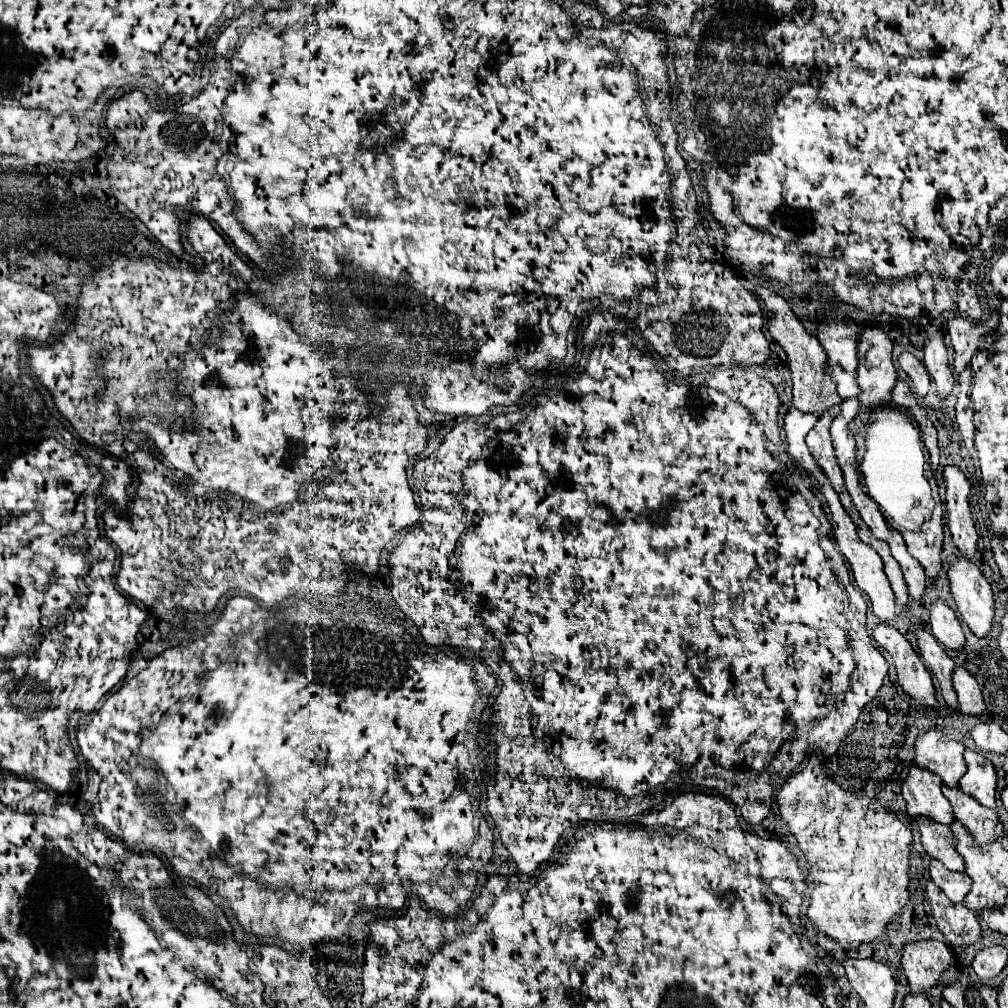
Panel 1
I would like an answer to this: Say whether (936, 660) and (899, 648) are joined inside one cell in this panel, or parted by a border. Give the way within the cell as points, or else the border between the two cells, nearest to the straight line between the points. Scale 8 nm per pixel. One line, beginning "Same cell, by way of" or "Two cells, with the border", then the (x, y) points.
Two cells, with the border (919, 654), (922, 657), (922, 661), (924, 661), (924, 665), (928, 667), (933, 678), (935, 678), (939, 698)

